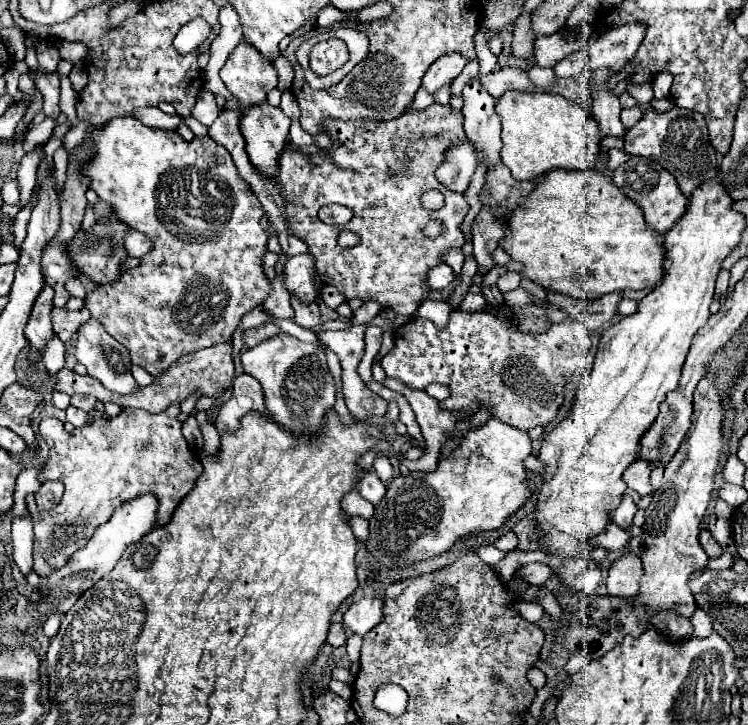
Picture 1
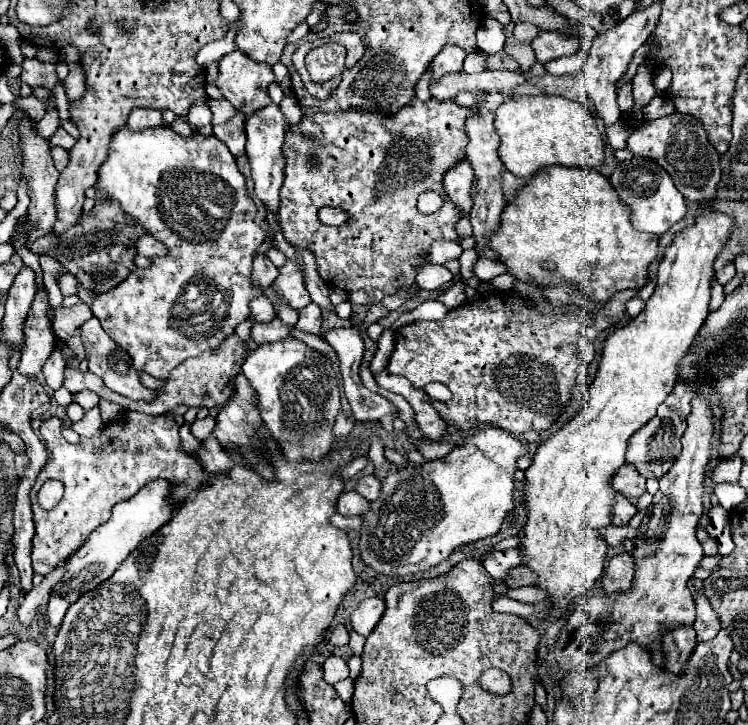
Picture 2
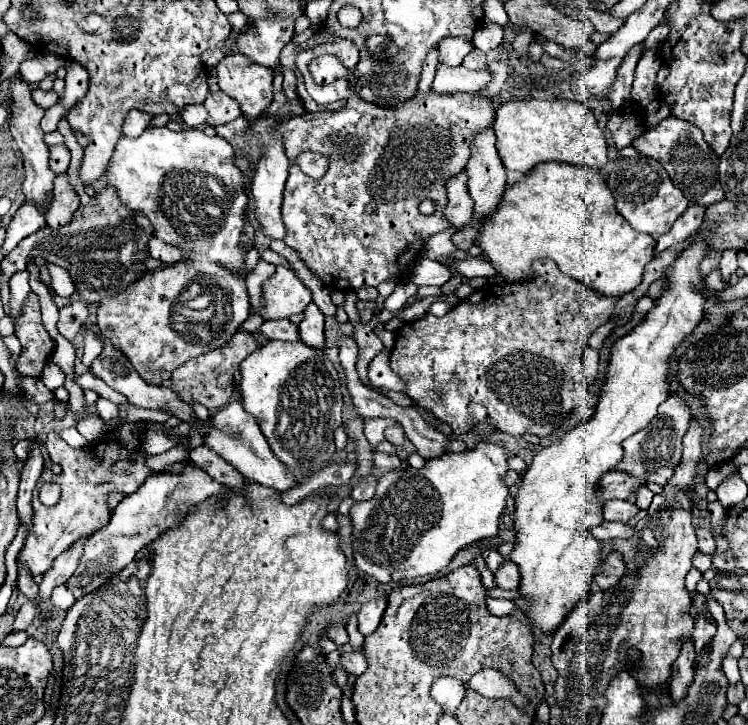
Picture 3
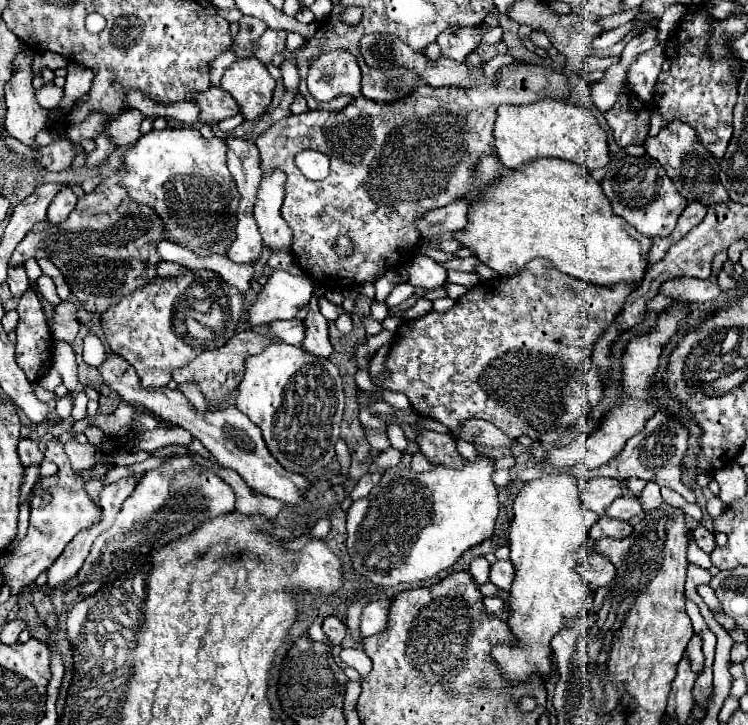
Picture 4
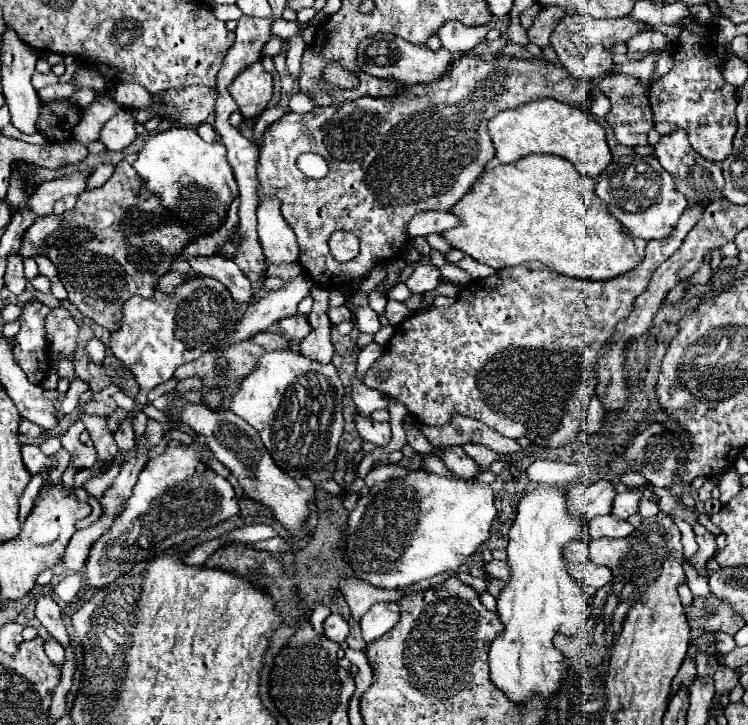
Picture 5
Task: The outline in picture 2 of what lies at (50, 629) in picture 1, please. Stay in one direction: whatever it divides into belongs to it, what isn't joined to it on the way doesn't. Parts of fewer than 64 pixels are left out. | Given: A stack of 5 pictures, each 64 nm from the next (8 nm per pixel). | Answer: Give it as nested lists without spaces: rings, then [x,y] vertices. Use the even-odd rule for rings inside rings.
[[[52,594],[50,602],[48,602],[48,616],[50,616],[50,624],[54,628],[60,626],[62,618],[64,618],[64,614],[68,610],[68,606],[70,606],[70,602],[62,594]]]

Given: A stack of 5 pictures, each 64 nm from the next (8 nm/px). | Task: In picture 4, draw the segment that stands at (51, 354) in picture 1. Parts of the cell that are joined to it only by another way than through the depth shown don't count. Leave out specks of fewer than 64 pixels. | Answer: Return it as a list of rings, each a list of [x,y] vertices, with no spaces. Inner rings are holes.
[[[50,368],[48,370],[48,374],[38,382],[42,388],[46,388],[46,390],[54,390],[58,384],[62,384],[62,378],[60,378],[60,374],[54,370],[54,368]]]

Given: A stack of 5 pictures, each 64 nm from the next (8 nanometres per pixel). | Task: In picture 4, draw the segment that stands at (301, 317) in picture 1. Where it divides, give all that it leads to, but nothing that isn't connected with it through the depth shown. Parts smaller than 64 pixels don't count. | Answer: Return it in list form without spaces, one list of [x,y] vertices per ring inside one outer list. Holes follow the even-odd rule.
[[[318,292],[312,294],[310,312],[304,320],[304,326],[306,326],[306,338],[302,340],[304,352],[318,358],[328,358],[332,354],[332,344],[328,340],[328,320],[320,314],[318,308]]]

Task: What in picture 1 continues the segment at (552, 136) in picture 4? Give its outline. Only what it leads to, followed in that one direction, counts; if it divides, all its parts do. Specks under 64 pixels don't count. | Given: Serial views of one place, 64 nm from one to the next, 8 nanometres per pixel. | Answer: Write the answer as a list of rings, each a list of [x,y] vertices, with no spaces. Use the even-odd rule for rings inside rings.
[[[506,92],[496,102],[496,114],[502,120],[502,162],[516,180],[536,180],[552,168],[594,168],[600,156],[600,128],[586,110],[550,92]]]

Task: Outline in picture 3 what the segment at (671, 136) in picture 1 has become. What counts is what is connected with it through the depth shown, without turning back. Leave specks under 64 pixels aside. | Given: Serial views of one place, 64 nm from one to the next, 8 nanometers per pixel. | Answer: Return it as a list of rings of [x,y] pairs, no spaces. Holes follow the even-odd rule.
[[[668,116],[656,128],[650,128],[646,134],[638,136],[638,140],[634,140],[632,146],[640,154],[658,160],[666,168],[670,180],[684,192],[684,196],[690,202],[710,206],[714,202],[724,200],[724,190],[718,180],[720,160],[718,160],[718,156],[714,156],[712,148],[704,142],[702,132],[698,128],[694,128],[694,124]]]

